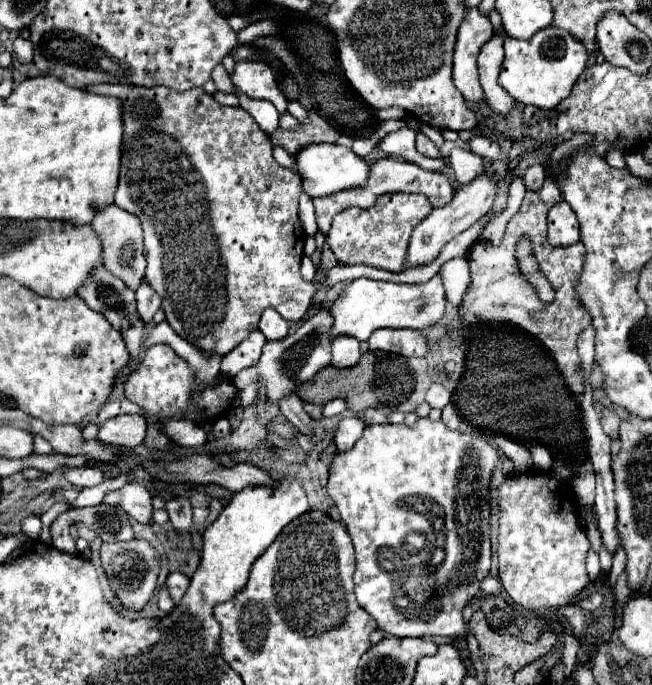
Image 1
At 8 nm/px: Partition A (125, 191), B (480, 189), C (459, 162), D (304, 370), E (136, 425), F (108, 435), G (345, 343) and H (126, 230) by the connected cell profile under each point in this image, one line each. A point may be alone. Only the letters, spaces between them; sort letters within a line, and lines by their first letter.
A
B
C
D
E F
G
H

